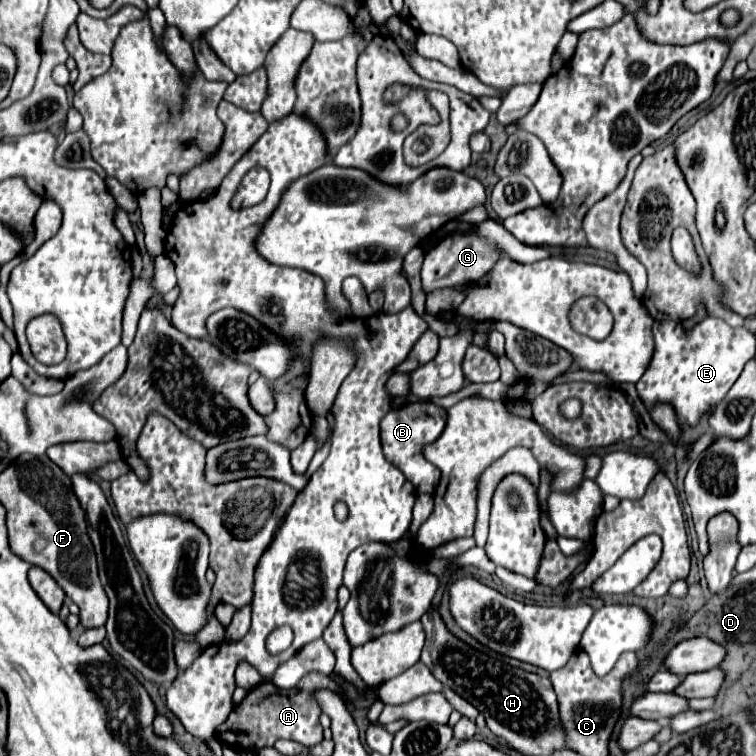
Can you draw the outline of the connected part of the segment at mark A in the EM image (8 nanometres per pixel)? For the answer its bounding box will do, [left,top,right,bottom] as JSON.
[217,673,340,751]

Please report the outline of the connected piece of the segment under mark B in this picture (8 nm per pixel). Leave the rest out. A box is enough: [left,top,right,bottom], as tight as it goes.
[381,401,447,493]

